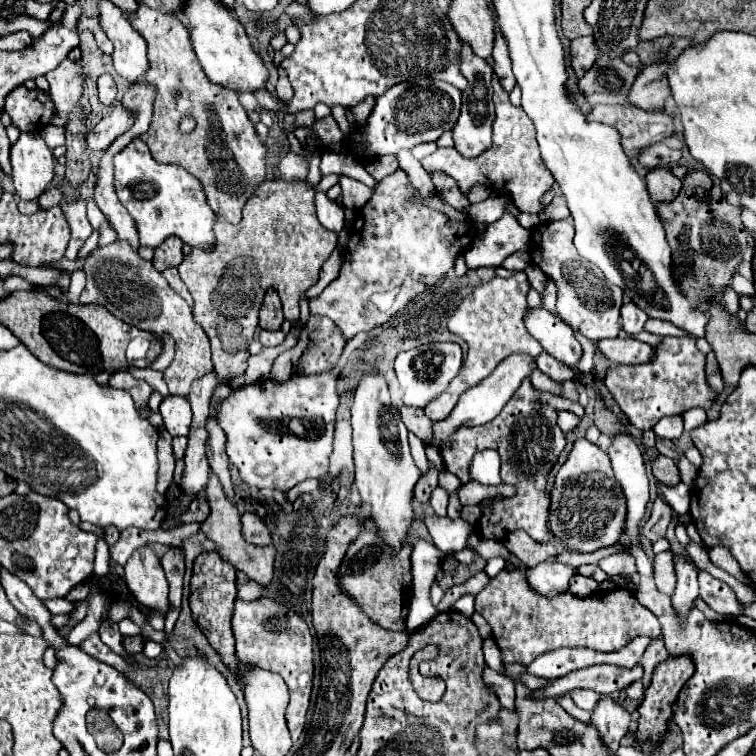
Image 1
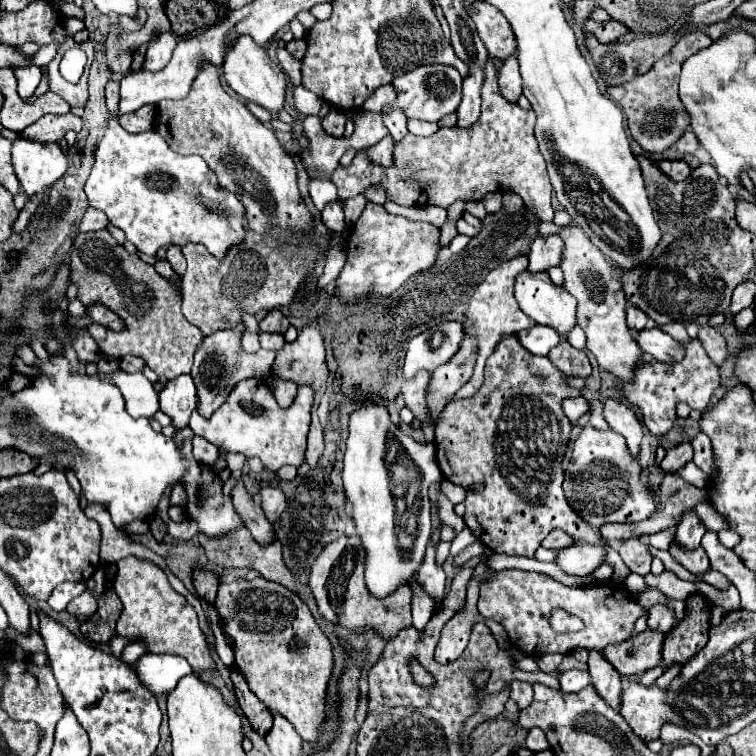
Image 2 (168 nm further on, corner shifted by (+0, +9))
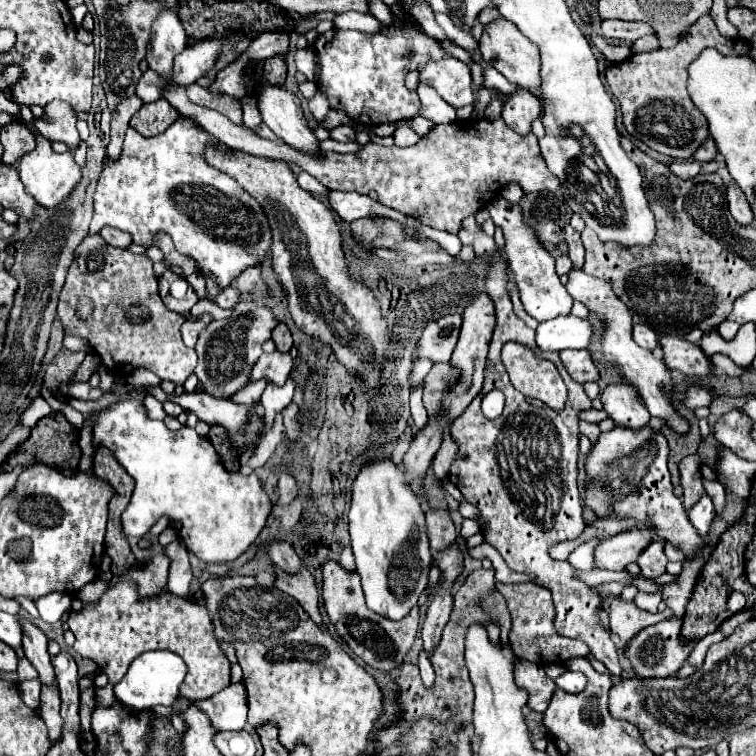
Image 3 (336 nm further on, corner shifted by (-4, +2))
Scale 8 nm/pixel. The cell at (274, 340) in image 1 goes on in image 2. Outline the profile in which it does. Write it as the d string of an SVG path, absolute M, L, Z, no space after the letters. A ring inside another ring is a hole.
M261 331L259 341L261 341L261 347L279 351L283 347L283 343L285 343L285 337L281 333L265 333L265 331Z

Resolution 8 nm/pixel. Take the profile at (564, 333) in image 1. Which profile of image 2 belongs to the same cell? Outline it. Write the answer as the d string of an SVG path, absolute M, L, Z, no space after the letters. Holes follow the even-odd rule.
M523 271L517 277L517 283L515 283L515 299L517 299L521 311L527 317L535 319L535 323L539 323L539 325L553 327L563 337L567 337L569 331L577 325L577 317L575 317L575 313L577 313L577 299L573 299L563 287L557 287L549 279L549 275L545 271L535 273L535 275Z

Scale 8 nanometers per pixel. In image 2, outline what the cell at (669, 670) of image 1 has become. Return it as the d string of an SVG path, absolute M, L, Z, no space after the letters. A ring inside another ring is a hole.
M695 595L687 599L685 619L669 631L663 641L663 661L667 667L685 665L707 645L709 631L709 609L705 607L705 597Z

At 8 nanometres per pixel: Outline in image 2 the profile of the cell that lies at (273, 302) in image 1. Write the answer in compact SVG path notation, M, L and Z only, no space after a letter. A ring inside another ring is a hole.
M269 311L267 317L259 323L261 331L269 331L269 333L285 333L289 327L287 317L281 311Z

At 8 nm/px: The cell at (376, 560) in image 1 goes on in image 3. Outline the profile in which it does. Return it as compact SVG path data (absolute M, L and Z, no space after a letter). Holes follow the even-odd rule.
M329 560L323 566L323 602L325 602L325 610L331 618L331 624L337 630L337 636L341 640L345 640L349 644L349 648L361 658L365 660L369 666L383 670L383 672L391 672L393 668L397 668L405 654L409 652L409 648L413 646L417 628L419 628L419 608L413 608L413 614L409 614L409 618L403 618L401 622L389 622L387 618L381 618L379 614L373 614L367 606L365 606L365 598L363 598L363 590L361 590L361 582L357 572L347 572L341 564Z

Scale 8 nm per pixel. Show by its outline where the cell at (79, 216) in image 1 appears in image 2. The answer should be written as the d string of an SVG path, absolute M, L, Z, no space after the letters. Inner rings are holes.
M87 207L81 223L79 223L79 231L81 233L89 233L89 231L97 231L97 229L105 229L109 223L109 219L105 219L103 211L97 211L93 207Z

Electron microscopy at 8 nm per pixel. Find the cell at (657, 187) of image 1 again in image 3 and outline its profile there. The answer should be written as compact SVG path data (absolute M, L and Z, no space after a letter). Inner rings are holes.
M673 162L669 164L671 172L683 180L689 180L689 178L695 178L701 170L701 164L699 162Z

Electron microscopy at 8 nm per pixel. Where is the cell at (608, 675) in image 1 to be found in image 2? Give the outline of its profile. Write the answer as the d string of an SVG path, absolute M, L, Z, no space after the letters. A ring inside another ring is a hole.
M647 629L623 643L605 647L601 653L621 677L627 677L661 665L661 647L663 635Z

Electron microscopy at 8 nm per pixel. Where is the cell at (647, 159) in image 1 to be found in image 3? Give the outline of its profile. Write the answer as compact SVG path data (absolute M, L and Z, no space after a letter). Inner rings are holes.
M707 138L707 140L699 146L699 150L693 154L693 158L695 158L697 162L711 162L715 156L717 156L717 144L715 144L713 138Z

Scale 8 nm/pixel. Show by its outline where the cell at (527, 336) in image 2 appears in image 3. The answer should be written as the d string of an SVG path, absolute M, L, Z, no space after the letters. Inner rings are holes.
M561 314L553 320L541 322L537 328L537 344L541 350L569 350L587 348L593 336L593 324L589 318L575 314Z

